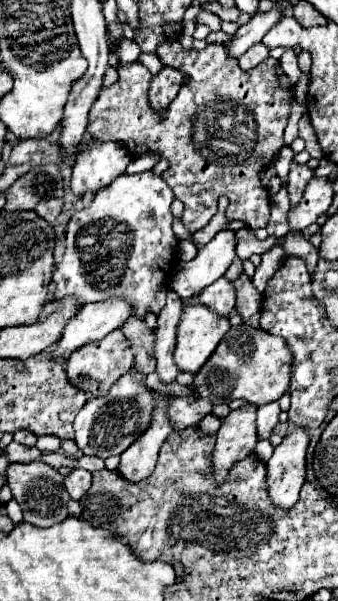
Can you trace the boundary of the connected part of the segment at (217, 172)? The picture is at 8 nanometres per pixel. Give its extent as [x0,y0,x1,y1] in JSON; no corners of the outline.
[87,40,293,232]

